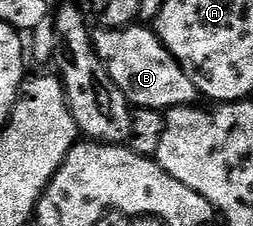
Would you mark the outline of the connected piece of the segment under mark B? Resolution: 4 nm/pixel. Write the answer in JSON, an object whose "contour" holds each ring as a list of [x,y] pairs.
{"contour":[[[136,22],[125,28],[100,27],[98,31],[93,36],[95,52],[108,71],[109,78],[131,106],[163,112],[169,108],[195,104],[200,99],[199,91],[193,86],[189,74],[185,74],[177,58],[169,54],[154,27]]]}

